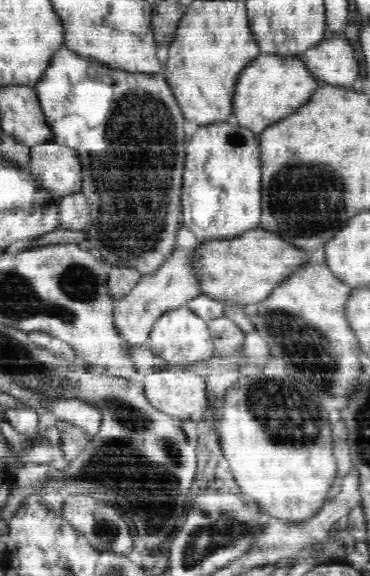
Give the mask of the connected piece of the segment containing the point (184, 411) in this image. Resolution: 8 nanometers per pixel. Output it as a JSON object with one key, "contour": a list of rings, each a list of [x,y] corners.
{"contour":[[[175,368],[175,372],[169,370],[157,370],[143,376],[143,386],[147,401],[164,414],[173,416],[183,421],[195,421],[196,423],[209,414],[209,402],[207,402],[207,386],[201,376],[195,372],[189,372],[189,368]]]}

